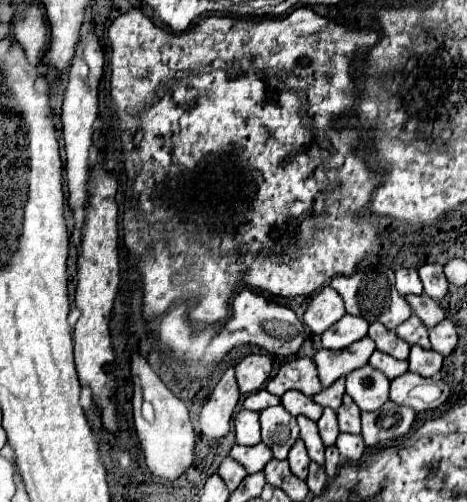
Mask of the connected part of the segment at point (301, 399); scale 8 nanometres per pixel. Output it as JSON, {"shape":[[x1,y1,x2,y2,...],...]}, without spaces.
{"shape":[[297,390,285,392,285,394,281,396,281,404,283,404,283,408,285,408,287,412,291,412,291,416,303,414,303,416,307,416,307,418,313,420,313,422,317,422,319,416,323,414,323,408,321,408,319,404,315,404,313,398,305,396,305,394,297,392]]}

